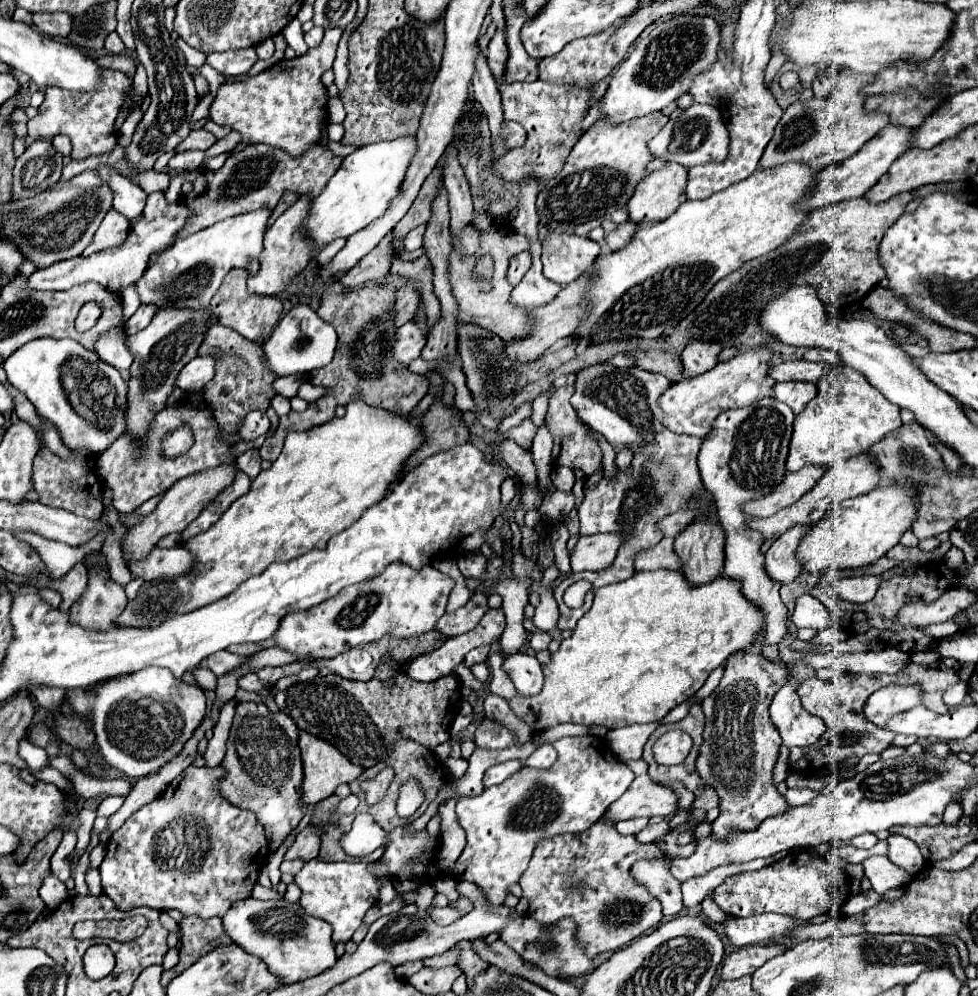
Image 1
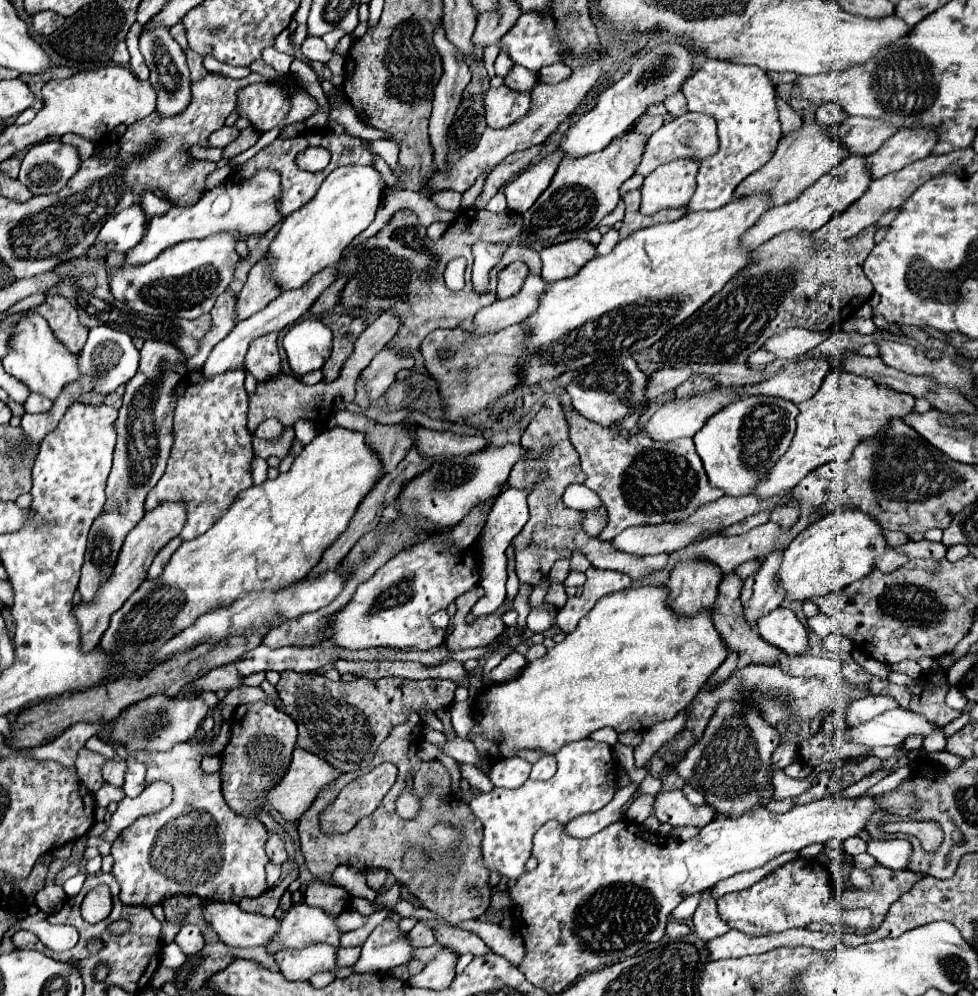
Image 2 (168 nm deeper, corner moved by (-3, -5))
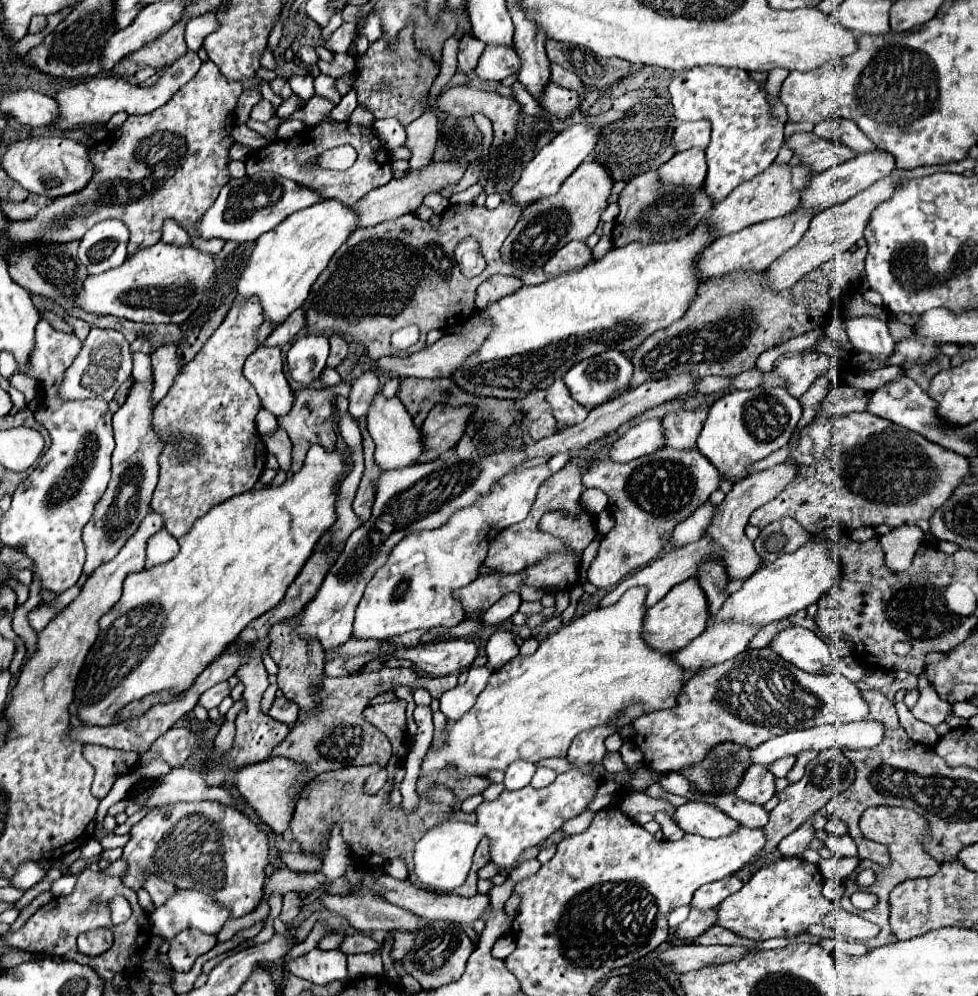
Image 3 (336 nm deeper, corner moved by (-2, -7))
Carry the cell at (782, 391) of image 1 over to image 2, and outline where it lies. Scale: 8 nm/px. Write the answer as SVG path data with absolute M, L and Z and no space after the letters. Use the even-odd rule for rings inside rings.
M806 358L782 368L772 376L772 380L740 388L740 394L742 396L768 394L784 398L792 404L802 404L804 400L810 400L818 392L828 368L830 368L828 362L822 358Z

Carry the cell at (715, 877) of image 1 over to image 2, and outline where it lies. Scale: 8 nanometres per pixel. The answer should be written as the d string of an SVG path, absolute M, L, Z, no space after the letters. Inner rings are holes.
M696 892L696 894L692 894L692 896L684 898L684 900L676 906L676 910L672 912L672 914L674 914L674 918L676 918L676 920L692 918L692 916L694 916L694 912L696 912L696 908L698 908L698 904L700 904L700 896L702 896L702 894L704 894L704 892Z

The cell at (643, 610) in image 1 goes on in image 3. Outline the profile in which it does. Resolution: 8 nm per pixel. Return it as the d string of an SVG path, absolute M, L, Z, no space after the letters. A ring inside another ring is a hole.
M631 588L623 594L619 602L607 608L595 608L589 614L575 618L567 626L561 626L555 634L549 634L531 656L515 656L501 670L495 670L487 682L487 688L477 696L473 708L459 720L447 720L447 738L443 746L429 748L419 776L429 776L437 770L453 766L455 778L467 776L487 776L489 770L507 770L515 760L539 762L551 756L567 756L571 740L589 728L607 724L617 716L619 726L631 724L637 716L645 712L663 710L675 706L677 694L683 684L693 676L675 666L673 656L657 654L641 638L645 608L645 588Z

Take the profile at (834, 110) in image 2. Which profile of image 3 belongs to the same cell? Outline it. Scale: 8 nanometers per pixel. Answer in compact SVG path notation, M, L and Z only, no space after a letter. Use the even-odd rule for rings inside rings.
M829 118L819 122L813 132L819 138L831 140L831 142L839 142L851 150L855 150L855 154L867 154L871 150L875 150L875 144L855 126L855 122L851 120L839 120L839 118Z

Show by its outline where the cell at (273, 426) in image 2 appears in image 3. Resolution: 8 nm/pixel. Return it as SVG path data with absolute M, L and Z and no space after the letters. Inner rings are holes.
M279 428L275 434L271 436L263 436L263 442L267 446L267 452L273 454L279 462L279 470L289 472L291 468L291 440L287 436L287 432L283 428Z

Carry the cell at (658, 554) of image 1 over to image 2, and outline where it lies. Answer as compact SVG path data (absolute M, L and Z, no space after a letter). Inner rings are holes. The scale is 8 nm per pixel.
M550 396L540 408L540 412L532 418L530 426L522 434L522 446L526 448L528 458L512 466L512 472L508 478L510 486L514 488L530 488L530 494L528 494L530 520L522 528L522 532L514 538L516 574L520 582L528 582L536 586L550 572L552 564L558 558L570 558L574 550L580 550L592 562L592 566L626 572L632 580L642 580L644 576L652 576L652 572L658 572L660 568L664 568L664 564L668 564L666 552L656 556L628 554L612 548L610 542L602 542L598 538L588 536L580 526L584 518L583 513L570 509L563 503L564 488L572 482L584 482L584 474L580 468L578 452L568 438L568 422L564 418L558 396ZM542 472L546 474L544 478L540 478Z

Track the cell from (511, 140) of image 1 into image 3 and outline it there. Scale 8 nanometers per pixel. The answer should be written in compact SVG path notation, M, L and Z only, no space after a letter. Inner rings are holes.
M431 162L429 166L425 166L425 168L417 170L417 172L409 172L403 178L391 180L389 184L381 186L379 190L371 190L371 194L367 194L367 198L363 198L363 202L357 202L355 206L351 206L359 214L357 228L375 226L375 224L387 222L387 220L395 220L395 218L399 218L403 214L415 212L429 192L439 192L445 186L457 184L461 180L463 172L465 172L463 162Z

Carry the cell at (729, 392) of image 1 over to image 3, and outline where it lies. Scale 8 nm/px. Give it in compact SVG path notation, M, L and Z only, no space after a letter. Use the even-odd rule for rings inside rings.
M651 418L643 420L639 424L633 424L625 436L621 434L609 450L609 458L613 462L631 462L639 456L651 454L657 448L661 448L665 442L665 436L661 432L661 420Z

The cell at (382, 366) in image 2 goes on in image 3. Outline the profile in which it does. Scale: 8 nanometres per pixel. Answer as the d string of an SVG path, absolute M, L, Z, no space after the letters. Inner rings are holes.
M373 370L363 372L351 386L351 392L349 392L349 414L353 418L365 416L373 396L379 392L379 388L381 388L379 376Z

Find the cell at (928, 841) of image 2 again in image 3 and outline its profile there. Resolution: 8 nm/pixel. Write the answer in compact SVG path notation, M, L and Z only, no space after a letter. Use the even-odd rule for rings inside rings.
M875 806L875 808L867 808L867 810L863 812L863 816L861 816L861 832L863 832L869 840L881 842L881 844L889 846L889 850L891 850L891 864L889 864L887 868L881 868L881 866L877 866L875 862L861 860L859 866L853 870L853 874L847 878L845 892L843 892L843 898L841 898L839 906L841 906L843 910L847 910L847 912L859 914L861 918L865 918L865 920L869 920L869 922L873 922L873 924L877 924L877 926L881 928L881 932L879 932L875 938L869 940L869 946L867 946L867 948L871 948L871 950L873 950L873 948L879 948L879 946L885 946L885 944L891 944L891 942L897 940L895 934L891 934L891 928L889 928L889 902L887 902L887 898L889 898L891 890L893 890L897 884L901 884L901 882L905 882L905 880L909 880L909 878L933 876L933 874L939 872L939 862L937 862L933 856L929 856L923 846L919 846L919 840L923 838L923 830L927 830L925 818L923 818L921 814L917 814L917 812L913 812L913 810L907 810L907 808ZM867 868L871 868L871 870L875 872L877 880L875 880L869 888L861 888L861 886L857 884L857 876L859 876L861 870L867 870ZM861 890L863 890L863 892L873 892L873 894L879 896L879 904L877 904L873 910L863 912L863 910L857 910L857 908L851 904L851 900L849 900L851 894L853 894L853 892L861 892Z

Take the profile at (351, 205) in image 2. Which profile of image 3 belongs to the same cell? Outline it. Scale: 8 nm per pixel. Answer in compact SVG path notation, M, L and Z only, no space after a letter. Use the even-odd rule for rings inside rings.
M335 198L287 216L275 230L255 240L249 264L237 282L235 302L243 304L249 298L259 298L267 322L275 326L285 322L289 314L305 302L315 278L323 272L337 248L349 238L355 222L357 214Z

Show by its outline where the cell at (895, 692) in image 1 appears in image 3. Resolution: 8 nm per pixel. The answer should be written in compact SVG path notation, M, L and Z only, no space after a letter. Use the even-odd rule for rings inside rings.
M769 646L759 650L745 650L731 658L731 662L721 662L695 674L687 686L679 692L677 706L669 710L649 712L635 718L633 744L643 752L643 760L655 772L679 772L693 764L699 764L713 746L721 742L735 742L741 746L755 748L767 738L785 734L787 730L803 730L823 724L847 724L863 720L869 714L867 702L861 698L859 688L841 674L807 674L775 654Z

